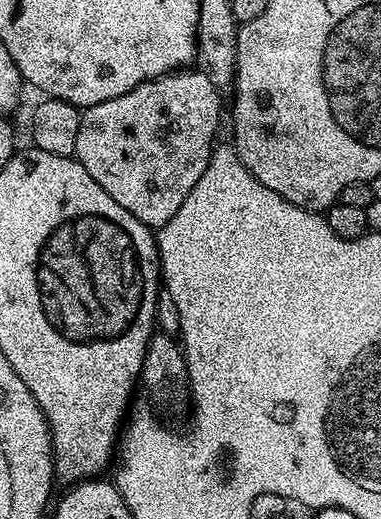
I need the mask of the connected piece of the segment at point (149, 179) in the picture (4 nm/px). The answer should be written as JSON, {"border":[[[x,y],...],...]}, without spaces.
{"border":[[[182,69],[176,73],[160,75],[150,83],[123,93],[123,97],[111,97],[111,101],[99,101],[99,105],[84,108],[79,125],[79,137],[75,141],[73,155],[78,163],[95,177],[95,185],[111,197],[131,217],[144,223],[150,229],[164,227],[179,205],[187,201],[187,193],[195,189],[203,169],[207,169],[209,158],[213,156],[217,126],[221,123],[222,92],[212,84],[211,77],[204,70]]]}

